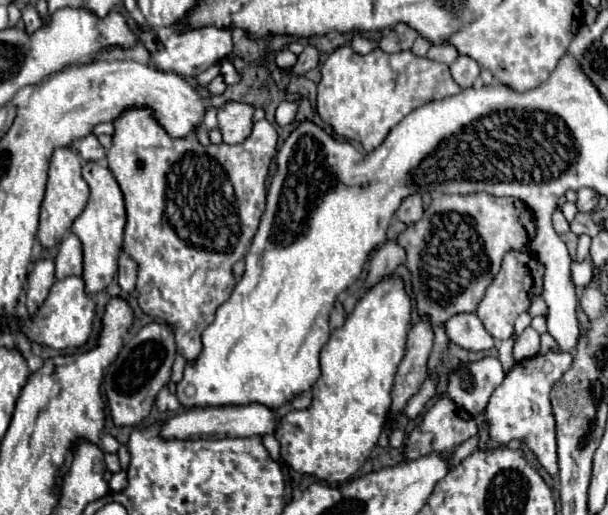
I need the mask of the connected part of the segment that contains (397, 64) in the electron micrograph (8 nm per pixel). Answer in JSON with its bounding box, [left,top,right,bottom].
[316,47,462,153]

